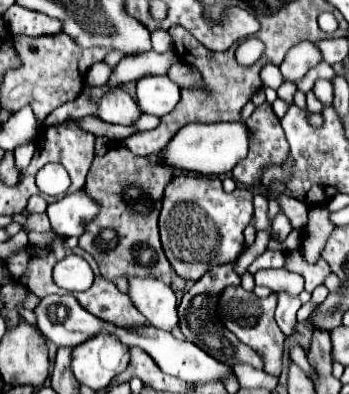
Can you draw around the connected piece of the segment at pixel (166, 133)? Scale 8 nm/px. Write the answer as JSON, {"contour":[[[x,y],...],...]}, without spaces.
{"contour":[[[172,26],[168,30],[168,34],[172,36],[172,42],[174,42],[174,52],[176,56],[186,62],[186,64],[192,64],[194,68],[200,70],[202,78],[204,78],[204,86],[208,88],[208,92],[194,92],[194,90],[188,90],[184,92],[182,90],[182,100],[178,102],[178,106],[162,116],[162,122],[158,128],[154,130],[148,130],[148,132],[138,132],[126,140],[118,140],[118,144],[122,144],[124,148],[128,148],[130,152],[134,152],[136,156],[150,156],[150,154],[156,154],[158,150],[162,150],[170,138],[186,124],[190,122],[240,122],[240,110],[242,106],[262,88],[262,82],[260,82],[260,70],[264,64],[254,64],[254,66],[240,66],[234,58],[234,50],[236,50],[236,44],[232,48],[228,48],[226,52],[210,52],[208,48],[200,46],[198,40],[194,40],[194,36],[190,32],[186,32],[182,26]]]}

